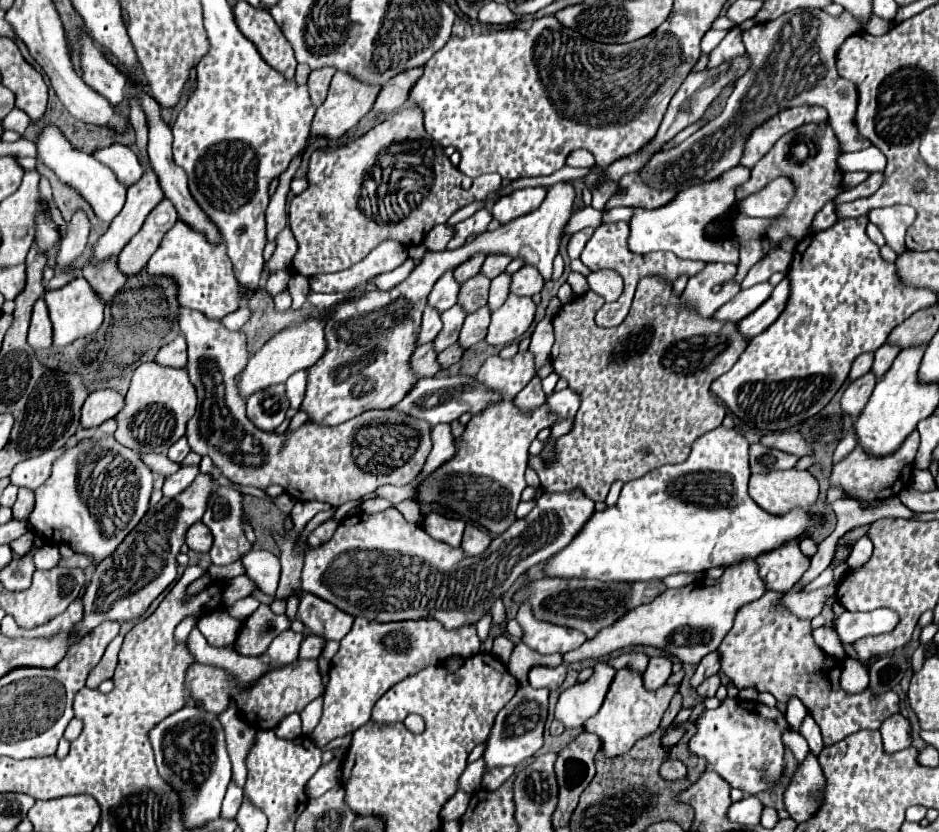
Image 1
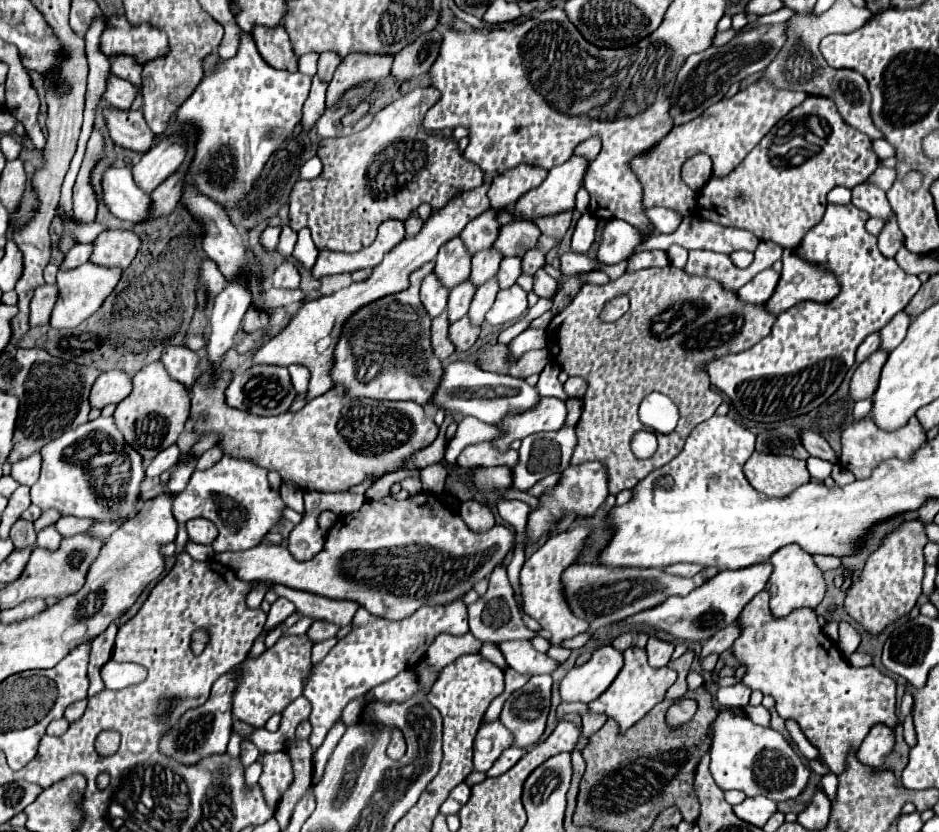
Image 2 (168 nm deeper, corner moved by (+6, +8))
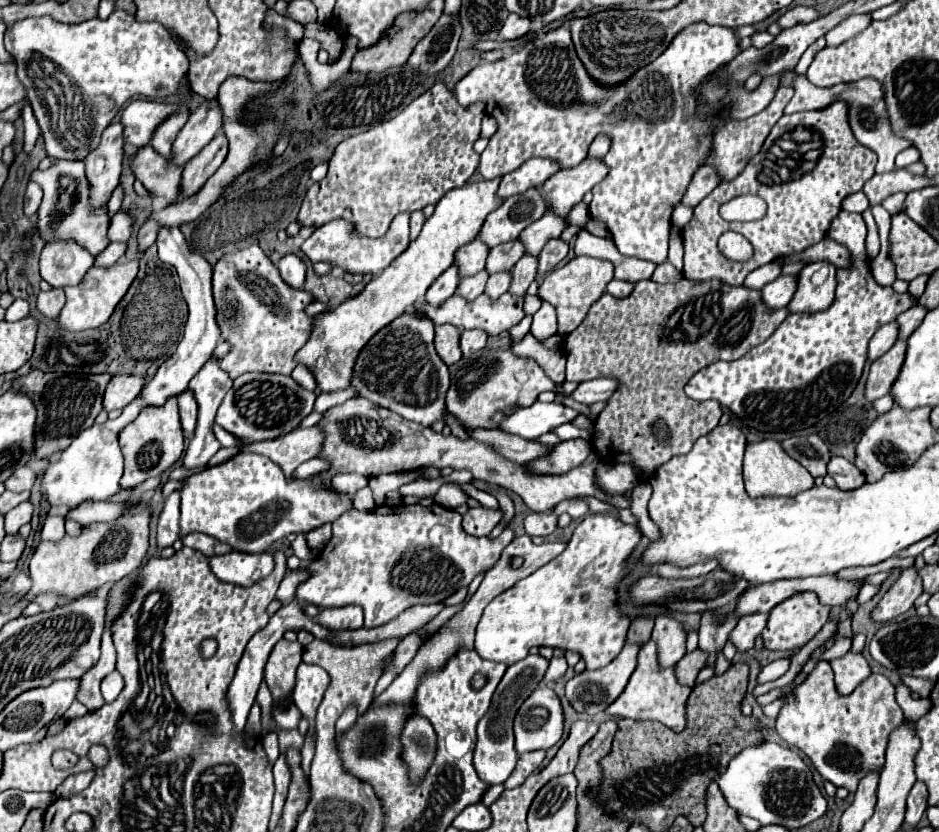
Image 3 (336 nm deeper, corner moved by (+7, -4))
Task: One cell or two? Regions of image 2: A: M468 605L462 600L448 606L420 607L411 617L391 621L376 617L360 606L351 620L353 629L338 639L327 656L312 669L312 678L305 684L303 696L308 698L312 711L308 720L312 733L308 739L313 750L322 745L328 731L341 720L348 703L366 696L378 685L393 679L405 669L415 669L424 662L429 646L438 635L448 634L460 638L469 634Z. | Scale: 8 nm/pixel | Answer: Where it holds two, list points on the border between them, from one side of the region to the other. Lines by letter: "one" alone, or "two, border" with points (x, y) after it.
A: one

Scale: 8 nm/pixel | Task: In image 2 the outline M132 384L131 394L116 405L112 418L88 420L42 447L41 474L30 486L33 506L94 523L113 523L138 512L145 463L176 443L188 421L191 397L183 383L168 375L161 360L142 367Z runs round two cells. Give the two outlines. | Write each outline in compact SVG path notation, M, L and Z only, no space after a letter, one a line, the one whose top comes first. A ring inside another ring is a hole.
M161 360L142 367L132 377L132 384L131 394L116 405L112 418L123 438L143 456L146 463L166 447L174 445L184 430L190 412L190 390L168 375Z
M100 416L77 428L65 430L61 437L44 445L40 450L42 468L39 480L30 486L30 501L41 512L58 511L60 516L74 516L96 523L113 523L136 514L141 504L140 488L146 478L145 462L114 423L114 418Z

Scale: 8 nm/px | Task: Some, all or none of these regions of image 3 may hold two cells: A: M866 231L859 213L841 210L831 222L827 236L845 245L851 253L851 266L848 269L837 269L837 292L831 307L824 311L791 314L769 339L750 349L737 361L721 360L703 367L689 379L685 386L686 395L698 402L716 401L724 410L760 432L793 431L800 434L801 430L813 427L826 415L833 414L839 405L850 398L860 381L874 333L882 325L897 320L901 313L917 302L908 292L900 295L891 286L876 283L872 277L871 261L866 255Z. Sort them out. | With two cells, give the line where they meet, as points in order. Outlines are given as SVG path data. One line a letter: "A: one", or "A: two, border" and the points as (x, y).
A: one

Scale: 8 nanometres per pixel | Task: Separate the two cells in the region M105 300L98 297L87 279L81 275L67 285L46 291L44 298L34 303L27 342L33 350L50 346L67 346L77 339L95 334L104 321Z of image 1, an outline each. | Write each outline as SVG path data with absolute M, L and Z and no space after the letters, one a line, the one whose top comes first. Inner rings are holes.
M81 275L61 288L46 291L44 300L52 321L52 346L62 348L74 343L77 339L95 334L104 321L106 302L98 297L98 293Z
M40 298L33 306L27 342L33 350L38 350L52 346L52 341L52 321L48 315L46 301L44 298Z

